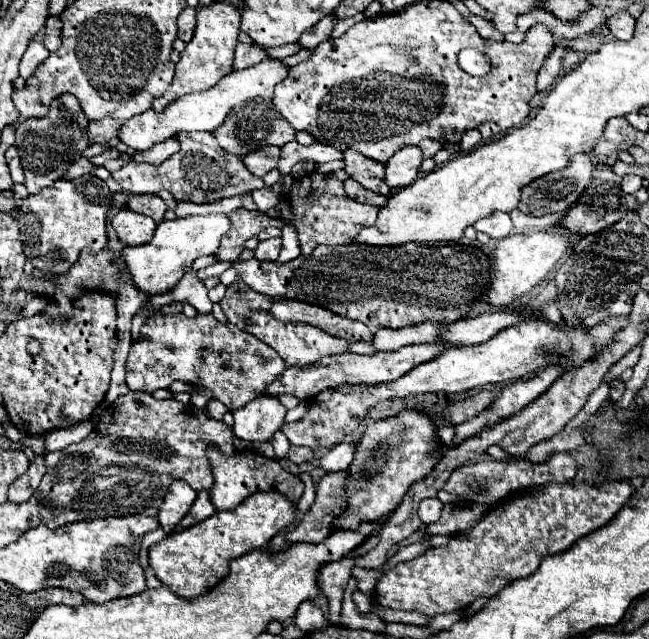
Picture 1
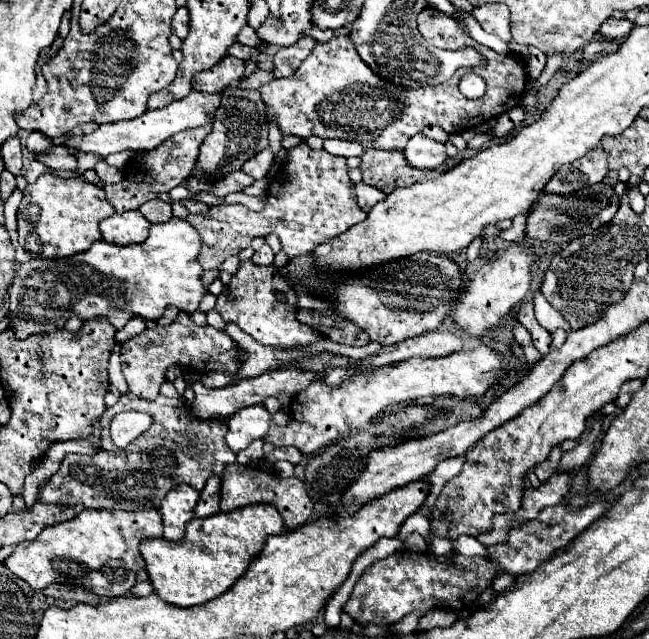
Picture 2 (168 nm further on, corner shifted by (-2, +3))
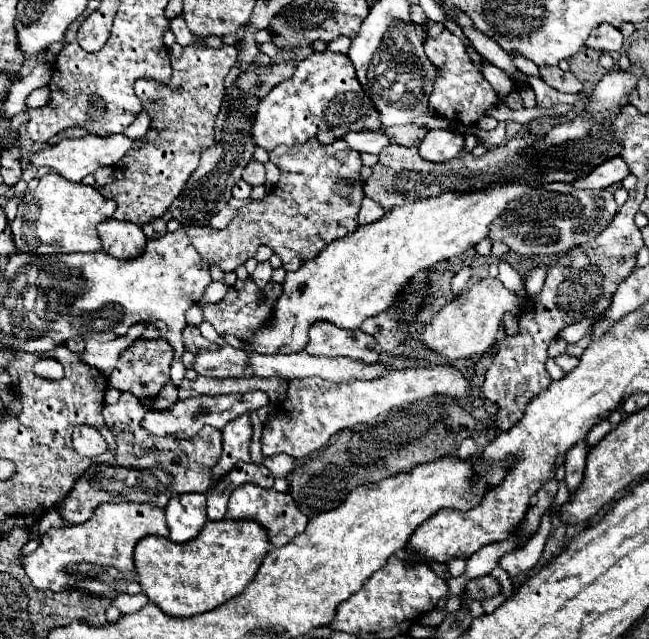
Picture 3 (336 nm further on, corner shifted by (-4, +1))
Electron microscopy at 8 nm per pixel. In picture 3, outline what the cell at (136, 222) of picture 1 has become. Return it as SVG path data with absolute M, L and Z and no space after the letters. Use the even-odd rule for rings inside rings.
M107 219L97 225L97 233L103 245L103 251L117 259L135 259L143 253L147 237L141 227L129 221Z

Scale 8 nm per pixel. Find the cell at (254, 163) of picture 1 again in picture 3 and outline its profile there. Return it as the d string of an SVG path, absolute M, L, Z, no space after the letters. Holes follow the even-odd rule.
M251 161L251 163L243 169L243 181L247 181L251 187L265 185L265 167L263 167L263 163Z

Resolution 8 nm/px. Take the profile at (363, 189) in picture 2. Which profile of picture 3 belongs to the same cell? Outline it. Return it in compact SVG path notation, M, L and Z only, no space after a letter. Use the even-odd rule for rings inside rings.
M365 197L363 203L361 203L361 209L359 209L357 223L359 223L359 225L369 225L369 223L379 221L381 217L383 217L383 209L381 209L375 201L371 201L369 197Z

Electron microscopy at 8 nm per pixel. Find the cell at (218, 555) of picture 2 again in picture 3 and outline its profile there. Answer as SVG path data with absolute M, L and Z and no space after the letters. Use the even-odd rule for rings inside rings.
M207 521L203 531L191 543L173 543L165 537L143 537L135 545L137 581L151 603L163 609L169 617L193 617L217 609L225 601L237 597L255 577L263 557L273 549L265 529L255 521Z

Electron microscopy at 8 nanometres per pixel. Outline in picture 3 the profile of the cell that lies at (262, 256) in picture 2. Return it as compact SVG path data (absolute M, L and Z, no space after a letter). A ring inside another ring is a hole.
M259 263L255 273L251 275L251 279L257 283L257 287L265 287L269 283L269 279L271 279L271 271L273 269L271 269L269 263Z

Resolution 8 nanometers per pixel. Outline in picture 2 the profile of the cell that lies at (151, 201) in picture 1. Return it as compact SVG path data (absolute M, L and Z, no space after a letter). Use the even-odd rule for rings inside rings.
M161 199L147 201L139 211L141 211L151 223L163 223L163 221L169 221L169 219L171 219L171 205L169 205L167 201L161 201Z

